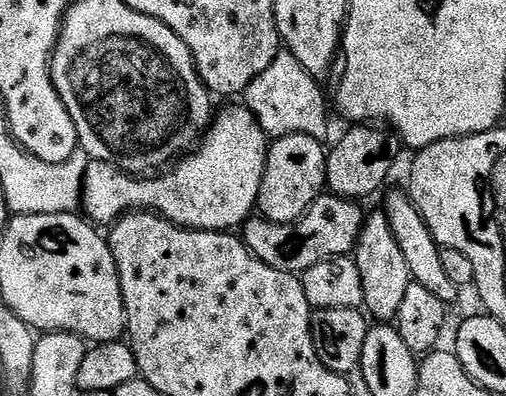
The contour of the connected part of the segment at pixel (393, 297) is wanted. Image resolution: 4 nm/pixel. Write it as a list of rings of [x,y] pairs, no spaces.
[[[370,211],[366,215],[365,224],[361,227],[361,237],[357,239],[355,259],[359,278],[363,278],[364,311],[377,322],[396,321],[399,305],[407,294],[411,277],[407,270],[407,261],[403,259],[403,250],[399,250],[399,242],[395,242],[395,234],[391,232],[384,211]]]

